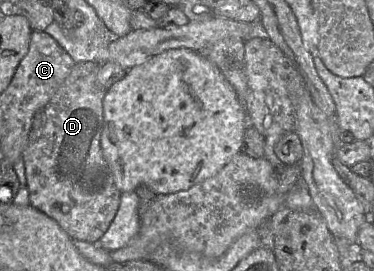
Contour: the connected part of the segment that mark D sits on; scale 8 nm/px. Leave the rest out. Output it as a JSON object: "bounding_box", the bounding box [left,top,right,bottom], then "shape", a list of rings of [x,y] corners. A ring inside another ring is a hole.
{"bounding_box":[22,61,121,244],"shape":[[[87,61],[73,66],[69,76],[45,107],[45,123],[29,133],[28,144],[22,154],[29,190],[30,205],[55,220],[72,240],[98,244],[114,219],[121,199],[112,172],[101,148],[103,130],[103,89],[97,74],[101,64]]]}

